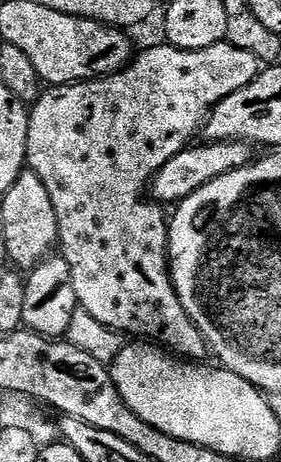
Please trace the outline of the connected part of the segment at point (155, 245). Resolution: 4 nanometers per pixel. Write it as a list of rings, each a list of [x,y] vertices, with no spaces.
[[[227,41],[198,50],[160,45],[149,46],[142,54],[140,51],[118,74],[42,89],[29,110],[27,166],[43,180],[43,188],[47,188],[51,204],[55,204],[59,254],[71,264],[78,307],[91,312],[107,328],[148,340],[182,359],[201,360],[210,353],[209,343],[187,316],[173,286],[169,272],[169,218],[156,201],[147,197],[147,191],[159,168],[171,156],[179,156],[196,139],[193,137],[202,133],[209,113],[223,99],[257,78],[263,63],[251,52]]]

